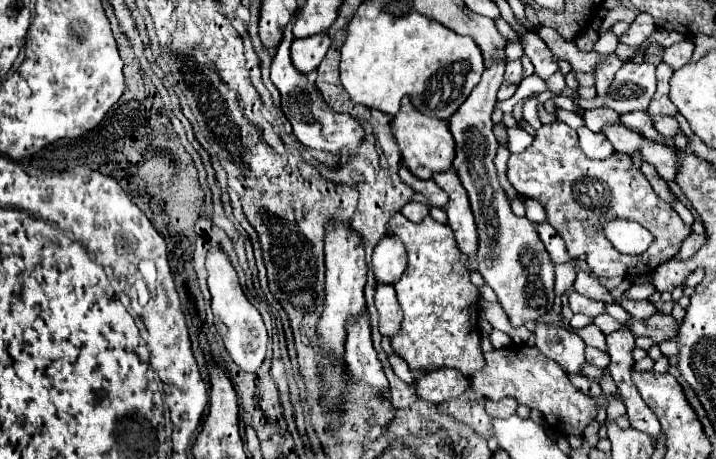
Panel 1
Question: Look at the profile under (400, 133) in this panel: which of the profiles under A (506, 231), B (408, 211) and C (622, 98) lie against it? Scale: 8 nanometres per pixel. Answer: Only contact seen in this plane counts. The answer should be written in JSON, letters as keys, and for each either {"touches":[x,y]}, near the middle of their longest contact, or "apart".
{"A":{"touches":[453,143]},"B":"apart","C":"apart"}

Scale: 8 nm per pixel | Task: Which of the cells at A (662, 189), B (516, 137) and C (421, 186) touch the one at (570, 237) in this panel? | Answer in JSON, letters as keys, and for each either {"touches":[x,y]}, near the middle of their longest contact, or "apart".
{"A":{"touches":[654,190]},"B":{"touches":[527,147]},"C":"apart"}

